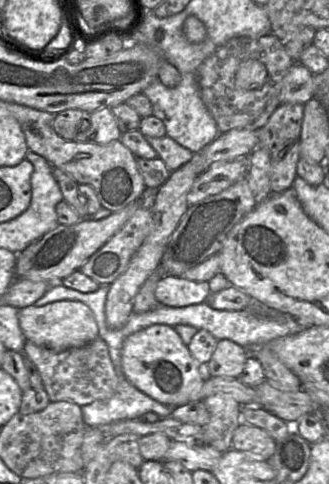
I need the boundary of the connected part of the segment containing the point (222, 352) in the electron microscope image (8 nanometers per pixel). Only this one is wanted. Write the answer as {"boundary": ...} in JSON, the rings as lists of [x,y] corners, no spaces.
{"boundary":[[[227,339],[218,340],[204,373],[206,377],[240,378],[249,356],[241,345]]]}

